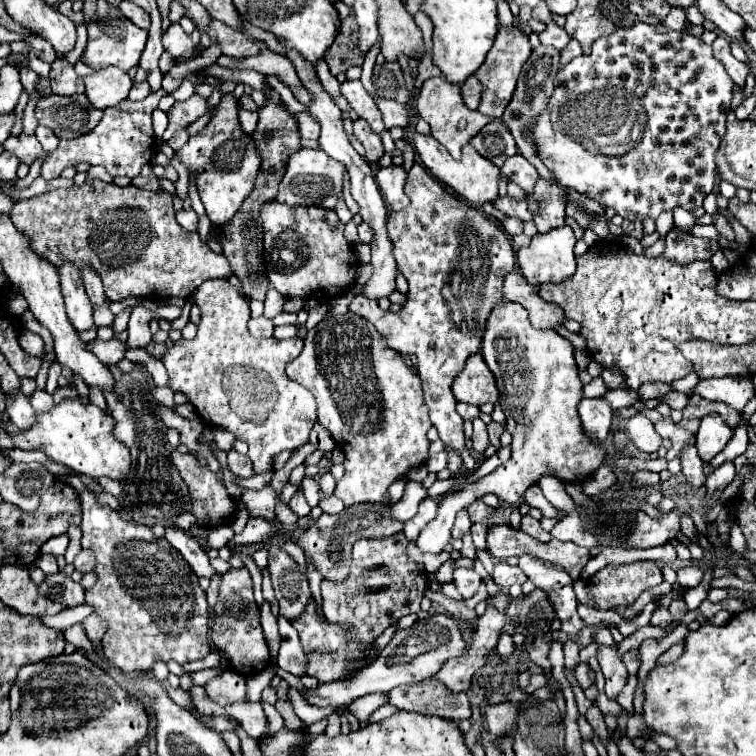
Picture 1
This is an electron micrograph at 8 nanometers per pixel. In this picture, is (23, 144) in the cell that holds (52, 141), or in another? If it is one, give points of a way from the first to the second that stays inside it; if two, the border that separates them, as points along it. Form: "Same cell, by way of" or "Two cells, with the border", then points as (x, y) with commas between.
Two cells, with the border (35, 134), (35, 137), (37, 137), (39, 143), (41, 143), (41, 147), (44, 149), (44, 153)

